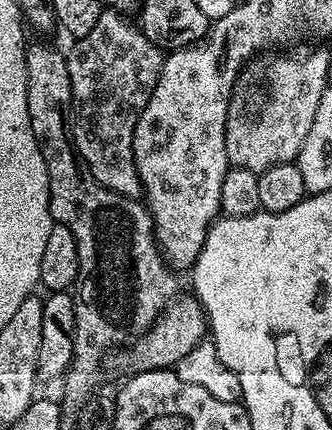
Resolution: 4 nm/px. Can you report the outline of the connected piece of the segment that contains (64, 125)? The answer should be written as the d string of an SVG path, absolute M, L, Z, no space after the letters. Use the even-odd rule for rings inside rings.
M31 43L26 50L26 85L28 86L28 118L32 122L32 130L36 142L42 151L42 157L46 163L48 170L48 178L50 179L50 213L55 224L63 224L68 226L68 230L72 230L72 234L78 243L78 253L80 254L80 270L78 271L78 283L73 289L74 297L74 358L70 362L70 367L66 369L66 375L61 381L62 396L60 395L60 403L67 413L77 413L78 409L83 408L88 401L99 391L98 383L102 380L102 359L113 350L117 344L126 346L135 338L142 336L153 326L158 320L158 316L165 310L167 304L175 299L176 293L179 291L178 284L174 281L175 273L172 271L166 259L162 257L162 250L158 246L158 240L154 236L154 223L150 217L150 212L146 208L145 203L139 202L137 199L129 196L121 196L112 190L108 190L104 186L100 186L93 178L90 171L82 163L81 159L76 155L72 140L72 128L68 123L68 117L72 112L70 102L70 79L68 78L68 66L66 65L66 57L60 51L49 48L46 44Z

